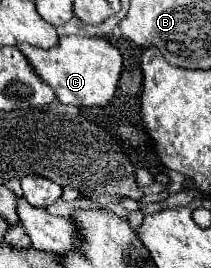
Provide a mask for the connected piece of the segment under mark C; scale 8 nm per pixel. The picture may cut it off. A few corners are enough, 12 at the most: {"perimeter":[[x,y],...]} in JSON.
{"perimeter":[[106,38],[20,44],[62,104],[106,106],[122,56]]}

